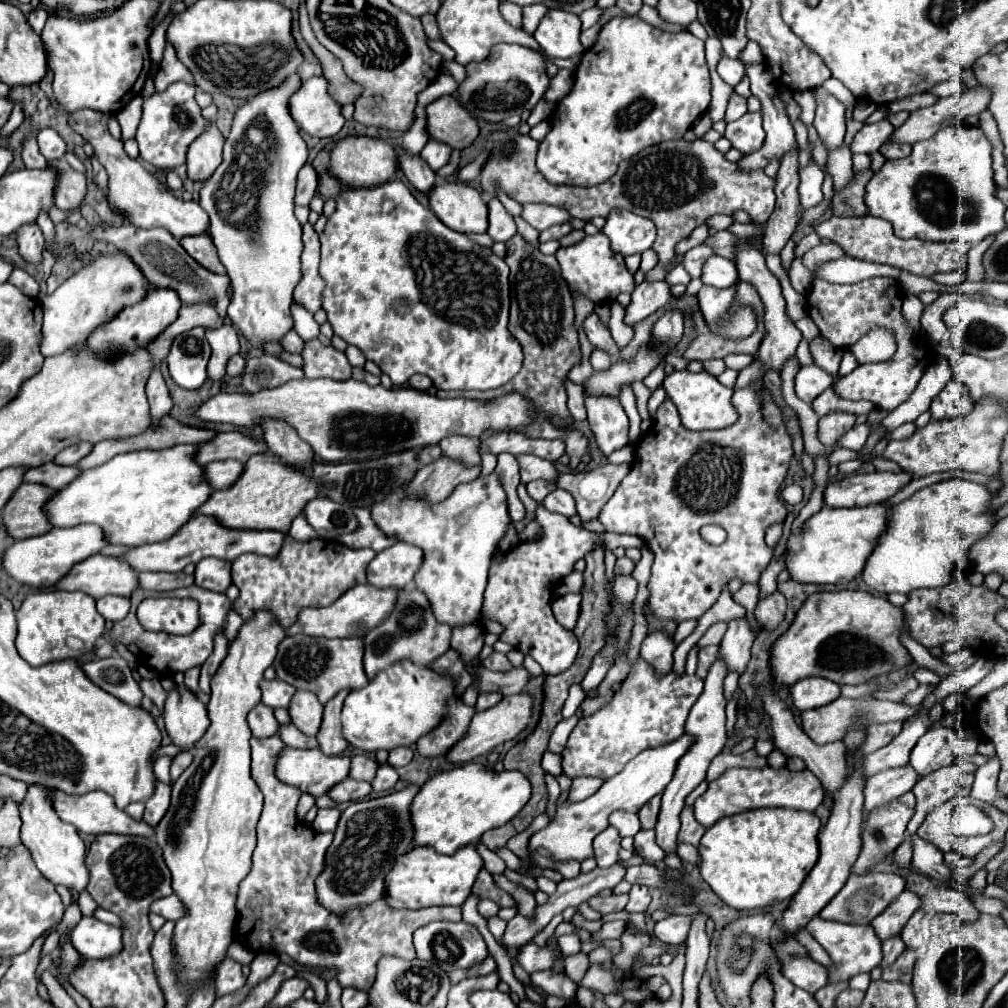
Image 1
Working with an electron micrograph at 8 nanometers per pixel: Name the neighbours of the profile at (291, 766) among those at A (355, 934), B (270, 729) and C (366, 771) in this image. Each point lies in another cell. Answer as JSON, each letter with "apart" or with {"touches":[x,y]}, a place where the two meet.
{"A":{"touches":[280,779]},"B":"apart","C":{"touches":[349,767]}}

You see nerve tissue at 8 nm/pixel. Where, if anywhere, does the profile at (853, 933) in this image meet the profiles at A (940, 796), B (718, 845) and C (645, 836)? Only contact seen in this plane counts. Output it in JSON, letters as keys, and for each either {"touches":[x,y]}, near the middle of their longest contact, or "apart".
{"A":"apart","B":"apart","C":"apart"}

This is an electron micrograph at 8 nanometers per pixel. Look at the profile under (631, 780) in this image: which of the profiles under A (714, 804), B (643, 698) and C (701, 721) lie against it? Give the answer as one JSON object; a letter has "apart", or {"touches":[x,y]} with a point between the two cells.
{"A":"apart","B":{"touches":[642,751]},"C":{"touches":[680,759]}}

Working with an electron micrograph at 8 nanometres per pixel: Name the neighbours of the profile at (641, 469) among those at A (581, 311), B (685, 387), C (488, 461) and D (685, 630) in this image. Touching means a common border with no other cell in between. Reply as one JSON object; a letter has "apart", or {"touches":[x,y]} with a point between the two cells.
{"A":"apart","B":{"touches":[706,429]},"C":"apart","D":{"touches":[688,619]}}

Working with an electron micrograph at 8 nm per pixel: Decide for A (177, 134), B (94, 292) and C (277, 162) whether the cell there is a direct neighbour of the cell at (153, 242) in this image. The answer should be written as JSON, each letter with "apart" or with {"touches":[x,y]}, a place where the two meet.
{"A":"apart","B":{"touches":[131,262]},"C":{"touches":[227,306]}}

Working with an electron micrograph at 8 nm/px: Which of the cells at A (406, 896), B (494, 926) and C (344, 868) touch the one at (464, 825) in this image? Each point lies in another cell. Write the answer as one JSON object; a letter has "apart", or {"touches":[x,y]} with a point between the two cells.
{"A":{"touches":[444,853]},"B":"apart","C":{"touches":[411,818]}}

